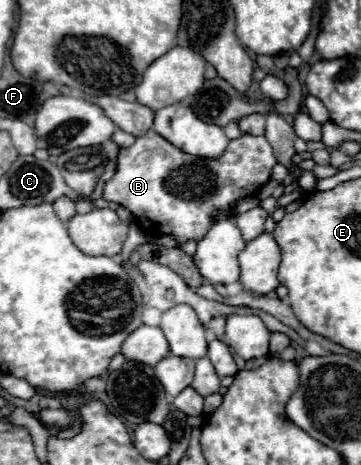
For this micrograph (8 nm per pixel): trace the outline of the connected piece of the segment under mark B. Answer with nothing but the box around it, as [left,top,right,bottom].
[103,130,275,244]

